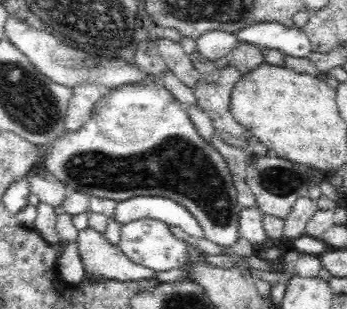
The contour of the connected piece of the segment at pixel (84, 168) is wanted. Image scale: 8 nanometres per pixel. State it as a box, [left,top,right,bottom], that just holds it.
[40,82,243,248]

